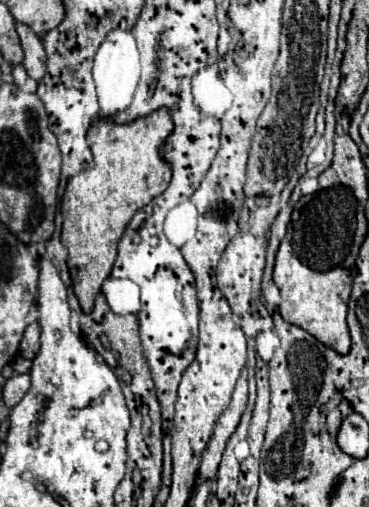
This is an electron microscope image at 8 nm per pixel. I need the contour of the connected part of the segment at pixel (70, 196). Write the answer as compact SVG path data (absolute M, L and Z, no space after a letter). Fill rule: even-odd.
M165 108L129 124L115 124L111 120L97 118L89 128L87 144L93 152L95 166L73 176L61 200L61 244L67 248L67 266L73 290L85 314L93 310L93 300L101 292L103 280L111 274L117 258L117 242L125 232L125 226L141 206L149 204L169 186L171 170L161 158L159 148L171 130L173 120Z

